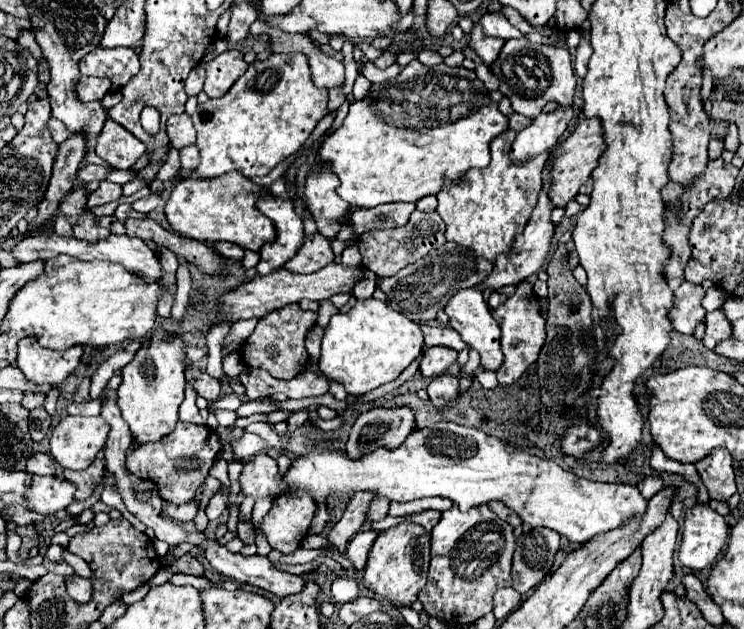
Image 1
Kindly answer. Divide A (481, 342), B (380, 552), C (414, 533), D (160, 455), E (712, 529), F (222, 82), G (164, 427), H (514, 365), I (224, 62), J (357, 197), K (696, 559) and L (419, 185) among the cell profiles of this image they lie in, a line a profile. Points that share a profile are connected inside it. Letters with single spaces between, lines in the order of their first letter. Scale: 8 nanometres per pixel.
A
B C
D
E K
F I
G
H
J L

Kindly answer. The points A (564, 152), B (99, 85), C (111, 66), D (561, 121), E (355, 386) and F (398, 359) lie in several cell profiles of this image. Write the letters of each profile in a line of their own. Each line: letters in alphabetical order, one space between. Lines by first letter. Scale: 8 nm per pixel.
A
B
C
D
E F

